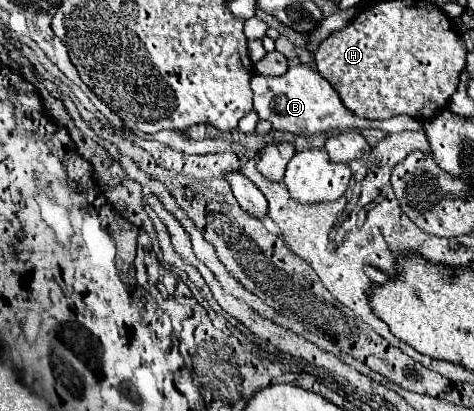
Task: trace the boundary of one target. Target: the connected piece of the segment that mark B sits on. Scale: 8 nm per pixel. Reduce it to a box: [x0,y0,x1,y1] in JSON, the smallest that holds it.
[251,65,423,135]

